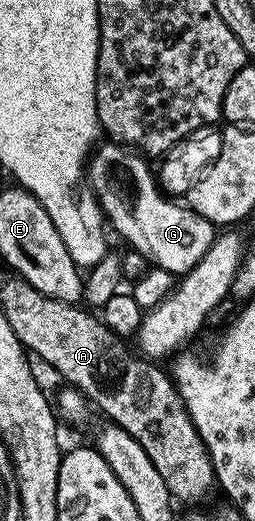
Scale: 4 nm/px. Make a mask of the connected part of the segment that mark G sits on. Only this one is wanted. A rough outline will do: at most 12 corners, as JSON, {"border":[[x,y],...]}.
{"border":[[104,141],[86,179],[111,230],[182,277],[218,231]]}

